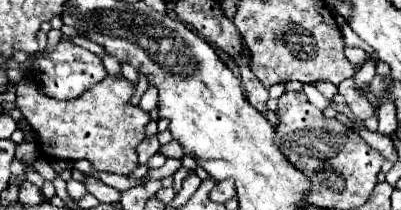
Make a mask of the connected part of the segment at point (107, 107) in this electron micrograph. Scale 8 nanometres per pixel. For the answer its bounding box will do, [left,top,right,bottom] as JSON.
[16,76,150,176]

